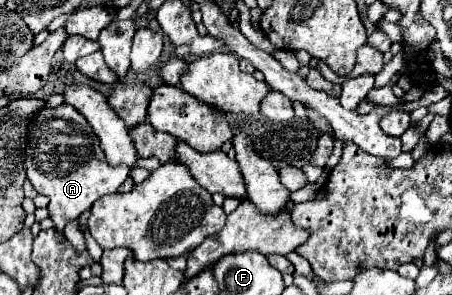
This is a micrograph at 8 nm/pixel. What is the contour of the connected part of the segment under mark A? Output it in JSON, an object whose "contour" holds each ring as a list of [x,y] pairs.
{"contour":[[[59,105],[55,109],[41,109],[33,115],[33,119],[29,121],[29,127],[27,127],[27,149],[25,149],[25,167],[27,167],[27,179],[31,181],[31,185],[35,187],[37,193],[41,195],[47,195],[51,199],[49,203],[49,215],[55,223],[55,229],[61,233],[63,227],[77,219],[83,211],[91,209],[91,205],[103,197],[103,195],[109,195],[109,193],[115,193],[123,181],[127,179],[129,175],[129,167],[127,165],[109,165],[105,161],[105,155],[101,153],[101,147],[99,147],[99,141],[97,141],[97,135],[93,133],[91,125],[85,121],[85,117],[73,109],[71,105]]]}

